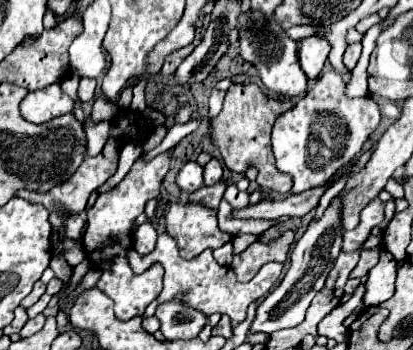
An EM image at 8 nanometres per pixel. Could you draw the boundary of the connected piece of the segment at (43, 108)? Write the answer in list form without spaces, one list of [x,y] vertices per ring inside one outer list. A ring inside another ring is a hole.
[[[59,84],[29,92],[21,102],[21,114],[27,122],[43,124],[57,116],[63,116],[73,110],[73,98],[67,96]]]

